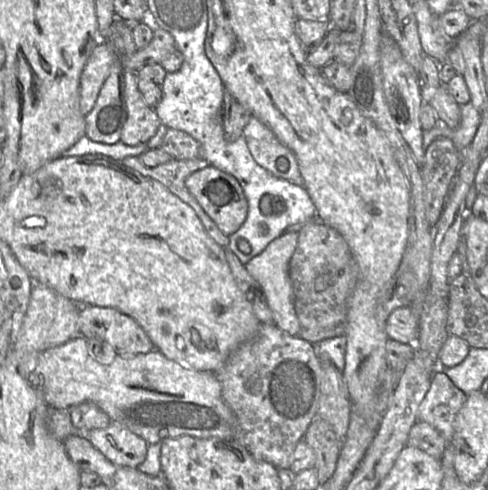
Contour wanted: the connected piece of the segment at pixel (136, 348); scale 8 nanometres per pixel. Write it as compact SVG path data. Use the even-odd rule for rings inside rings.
M81 305L78 331L93 347L100 342L115 354L136 355L155 349L140 324L115 308Z

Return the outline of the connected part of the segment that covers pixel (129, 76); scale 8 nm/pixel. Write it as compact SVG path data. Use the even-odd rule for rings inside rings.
M125 71L127 120L120 141L128 146L146 144L161 126L155 110L144 101L137 85L138 71Z

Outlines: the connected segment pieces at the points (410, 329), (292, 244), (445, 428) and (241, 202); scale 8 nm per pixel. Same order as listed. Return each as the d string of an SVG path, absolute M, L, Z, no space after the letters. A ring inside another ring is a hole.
M409 306L396 308L387 318L385 331L389 339L415 344L419 335L419 319Z
M297 231L287 232L270 242L260 254L245 265L247 271L260 284L265 294L273 314L273 323L292 336L300 334L300 324L295 310L293 285L290 278L290 260L297 247L298 239Z
M435 371L431 386L418 409L418 420L434 427L447 443L454 433L454 420L467 395L457 388L444 371Z
M209 166L193 172L185 181L188 191L226 235L235 233L248 215L248 201L238 180L223 170Z

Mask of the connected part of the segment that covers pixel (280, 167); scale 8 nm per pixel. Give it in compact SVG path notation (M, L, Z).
M252 116L243 135L258 165L278 178L304 187L296 155L265 124Z

